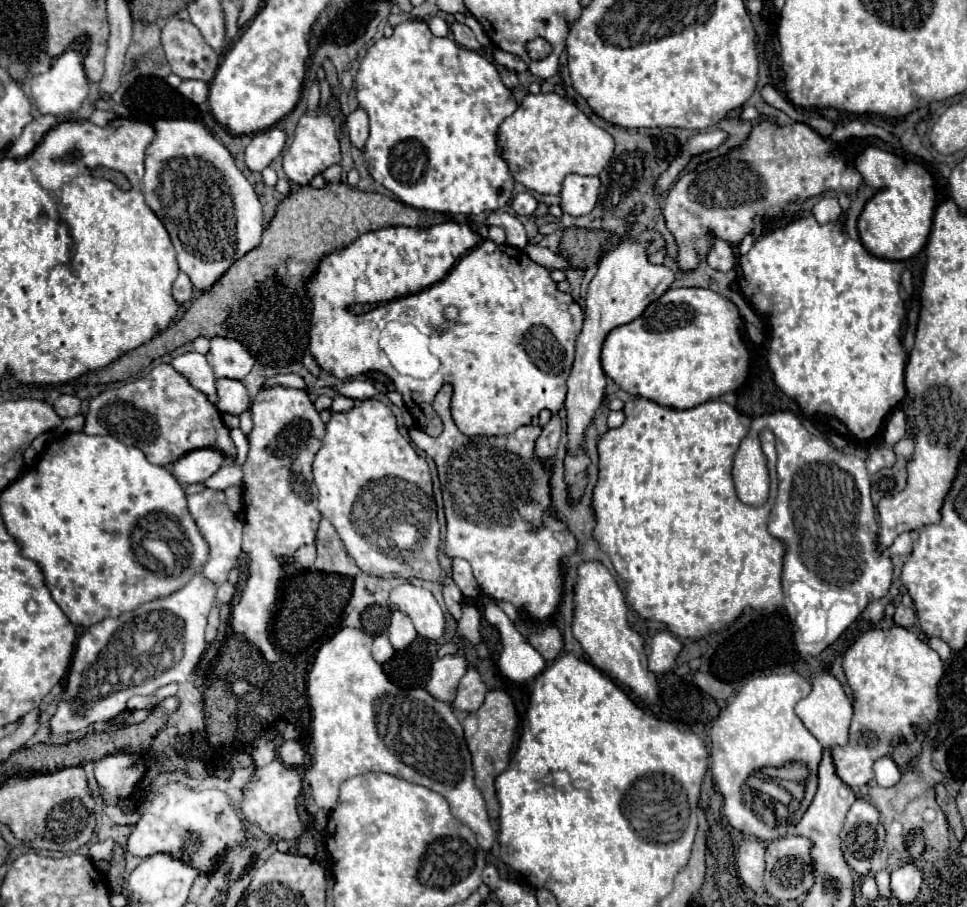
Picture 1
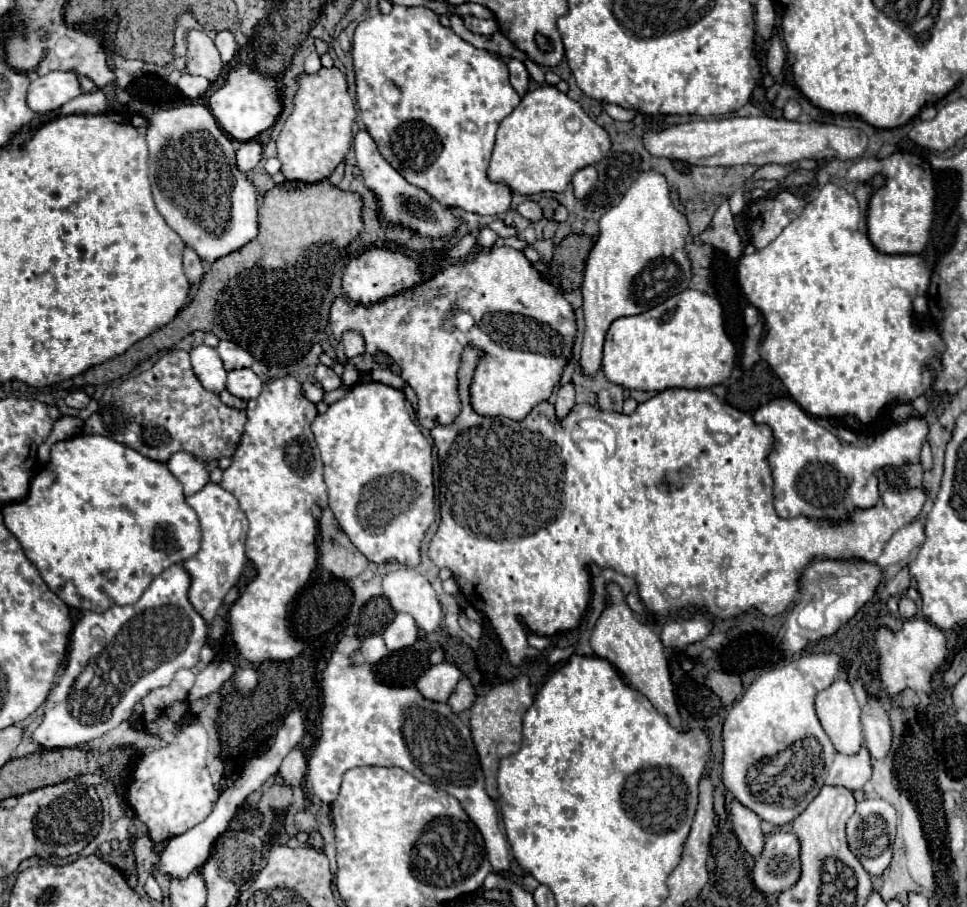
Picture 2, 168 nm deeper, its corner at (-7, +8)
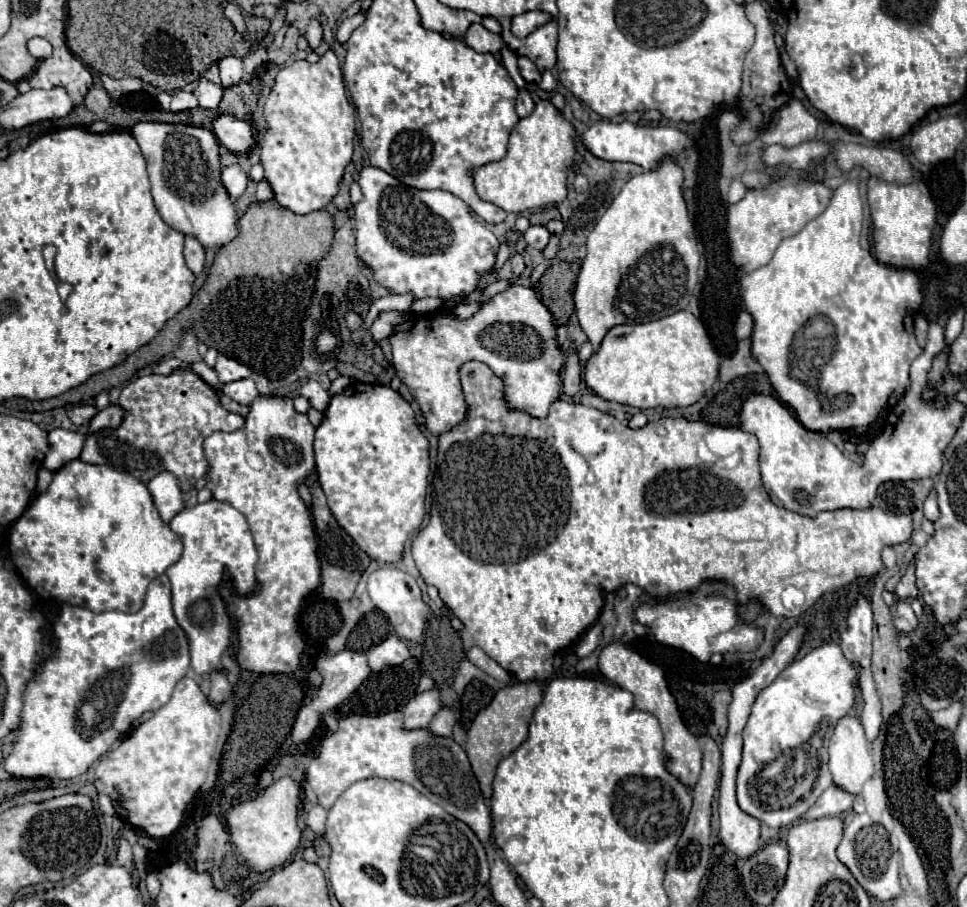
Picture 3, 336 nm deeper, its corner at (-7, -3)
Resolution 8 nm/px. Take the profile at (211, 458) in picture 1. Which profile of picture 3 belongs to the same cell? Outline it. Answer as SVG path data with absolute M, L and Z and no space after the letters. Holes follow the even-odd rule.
M161 472L147 482L147 488L151 492L153 504L159 510L161 520L169 524L169 520L183 510L183 492L177 484L177 478L169 472Z

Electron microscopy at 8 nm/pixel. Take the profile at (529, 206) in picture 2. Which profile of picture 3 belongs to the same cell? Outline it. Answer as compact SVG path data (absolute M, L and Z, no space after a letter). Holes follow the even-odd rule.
M529 226L529 230L523 234L527 246L535 248L535 250L545 250L547 242L549 242L549 230L545 226Z

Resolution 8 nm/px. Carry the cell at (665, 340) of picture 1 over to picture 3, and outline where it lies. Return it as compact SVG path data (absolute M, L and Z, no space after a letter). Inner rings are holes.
M685 310L647 324L611 328L599 350L585 364L585 384L589 390L609 402L639 410L691 406L713 386L717 374L719 356L711 346L707 330L701 320Z

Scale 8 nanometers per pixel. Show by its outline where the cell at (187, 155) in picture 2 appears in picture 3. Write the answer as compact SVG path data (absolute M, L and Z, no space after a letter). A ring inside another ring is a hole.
M139 122L131 128L147 162L151 194L161 218L175 230L195 236L205 248L219 248L237 236L237 212L219 176L219 142L207 128Z

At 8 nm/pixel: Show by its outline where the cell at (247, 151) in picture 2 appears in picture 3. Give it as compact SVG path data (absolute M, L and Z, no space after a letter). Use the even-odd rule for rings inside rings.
M233 164L233 166L227 166L221 170L221 184L227 188L227 194L235 200L239 198L245 188L247 188L247 174L241 170L241 166Z

